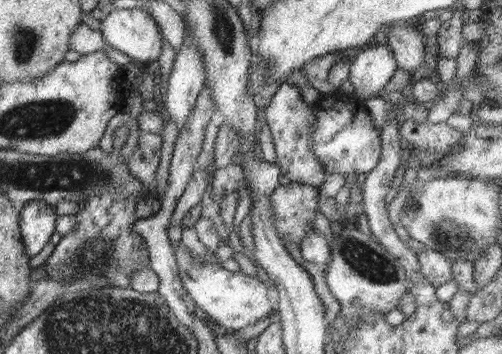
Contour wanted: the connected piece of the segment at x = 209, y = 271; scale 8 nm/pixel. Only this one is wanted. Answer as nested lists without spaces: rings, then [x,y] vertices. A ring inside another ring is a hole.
[[[181,242],[174,249],[182,286],[192,297],[194,304],[211,319],[211,325],[220,331],[239,331],[265,320],[273,313],[266,285],[258,276],[242,271],[232,272],[222,267],[221,261],[210,263],[192,253]]]

